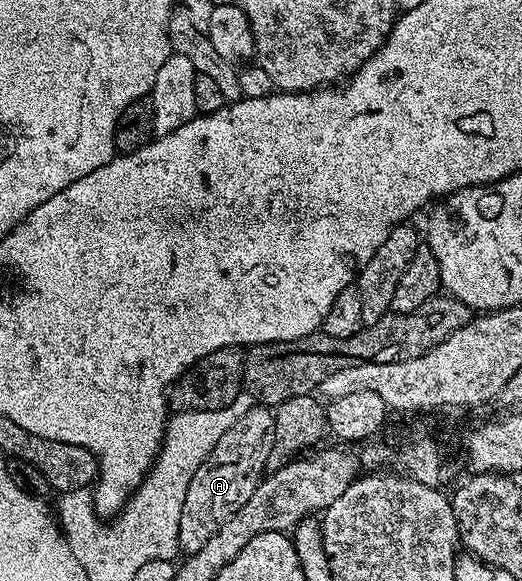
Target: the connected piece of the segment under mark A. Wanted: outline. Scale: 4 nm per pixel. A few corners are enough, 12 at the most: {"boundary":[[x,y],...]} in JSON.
{"boundary":[[255,404],[205,456],[181,508],[179,549],[205,548],[253,496],[274,413]]}

